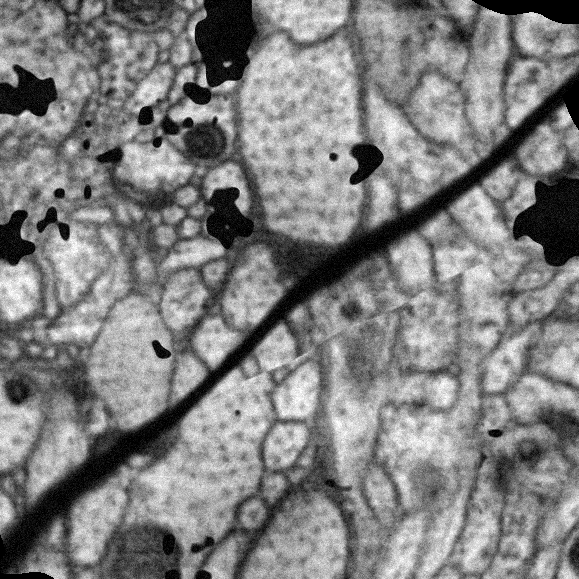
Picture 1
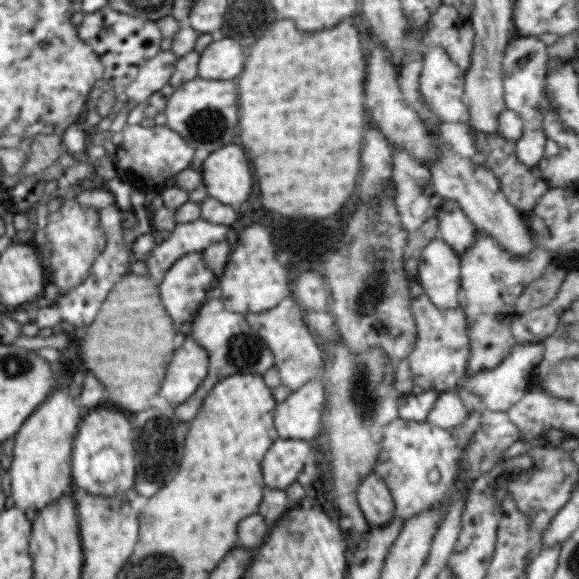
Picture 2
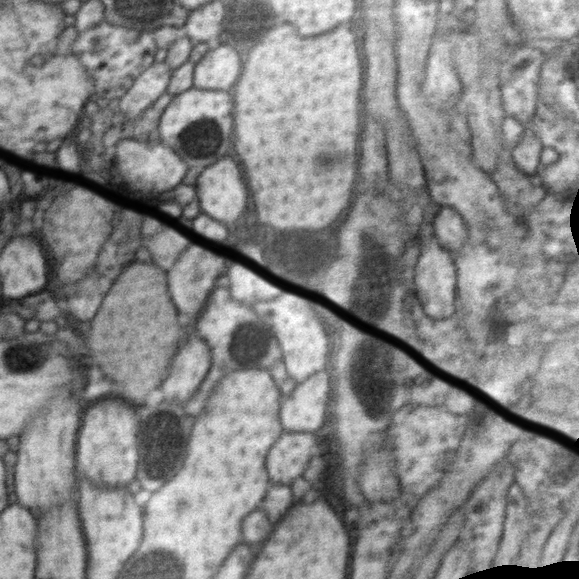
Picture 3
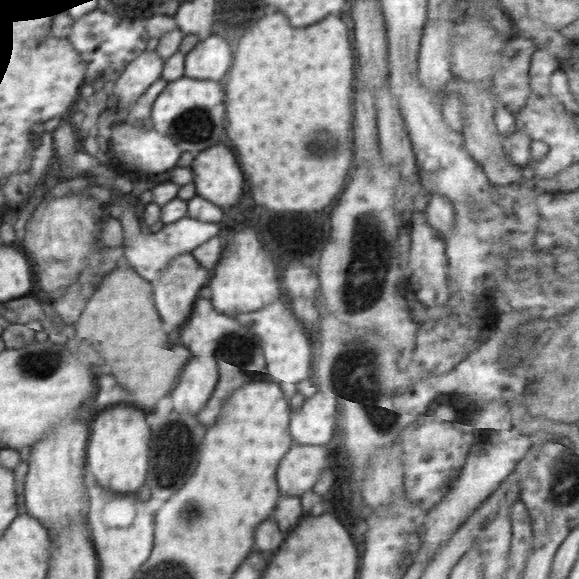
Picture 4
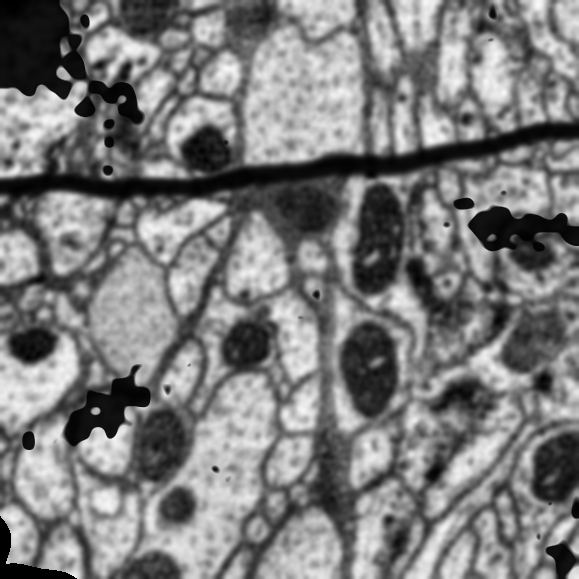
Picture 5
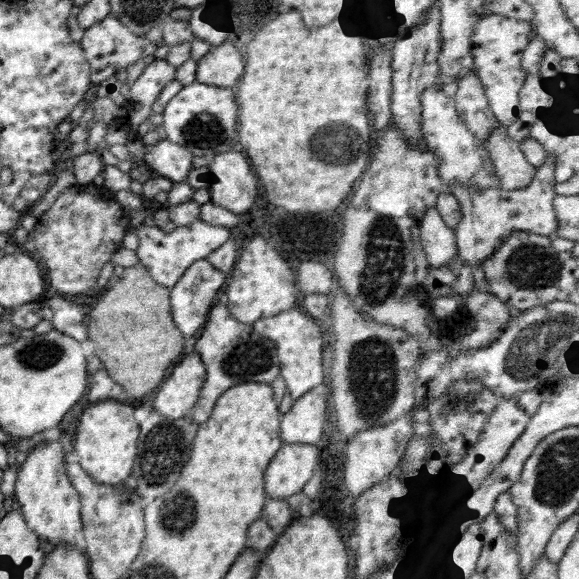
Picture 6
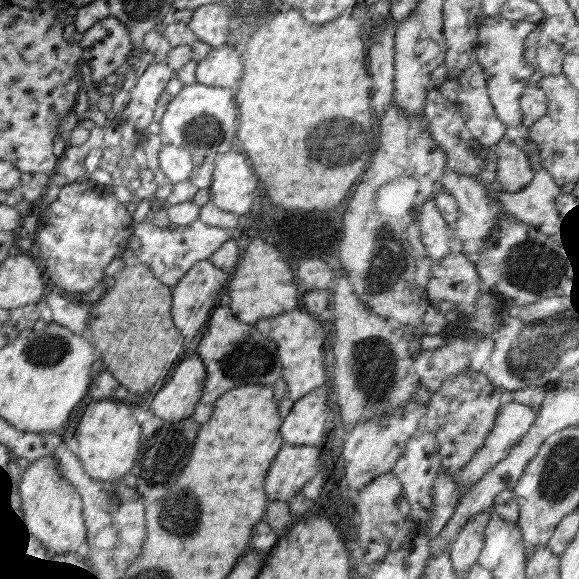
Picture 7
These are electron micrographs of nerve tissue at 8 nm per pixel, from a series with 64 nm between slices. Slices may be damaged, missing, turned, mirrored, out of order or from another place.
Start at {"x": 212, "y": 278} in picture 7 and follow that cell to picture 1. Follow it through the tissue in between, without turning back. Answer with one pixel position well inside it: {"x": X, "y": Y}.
{"x": 184, "y": 298}

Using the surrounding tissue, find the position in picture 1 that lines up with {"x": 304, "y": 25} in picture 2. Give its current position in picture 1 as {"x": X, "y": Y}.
{"x": 299, "y": 37}

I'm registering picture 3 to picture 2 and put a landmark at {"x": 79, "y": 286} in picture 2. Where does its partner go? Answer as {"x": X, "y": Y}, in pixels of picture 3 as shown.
{"x": 83, "y": 277}

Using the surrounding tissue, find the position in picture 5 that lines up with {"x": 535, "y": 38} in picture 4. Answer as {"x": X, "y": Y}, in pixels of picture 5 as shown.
{"x": 548, "y": 58}

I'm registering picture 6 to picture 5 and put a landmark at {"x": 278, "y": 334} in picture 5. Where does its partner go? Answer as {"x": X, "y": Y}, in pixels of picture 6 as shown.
{"x": 279, "y": 348}

